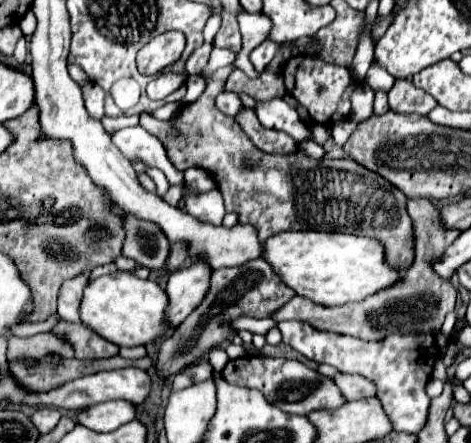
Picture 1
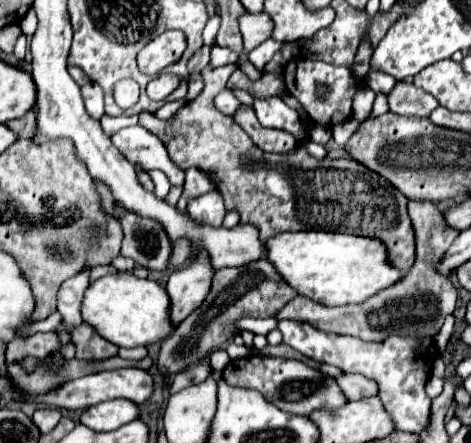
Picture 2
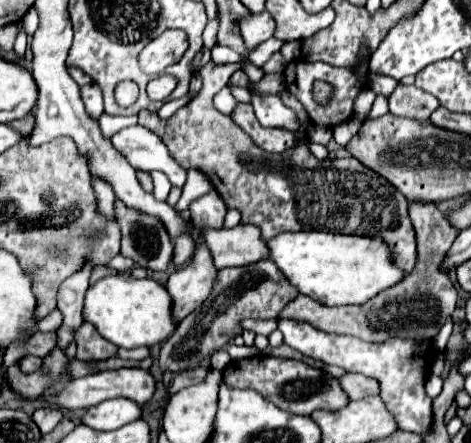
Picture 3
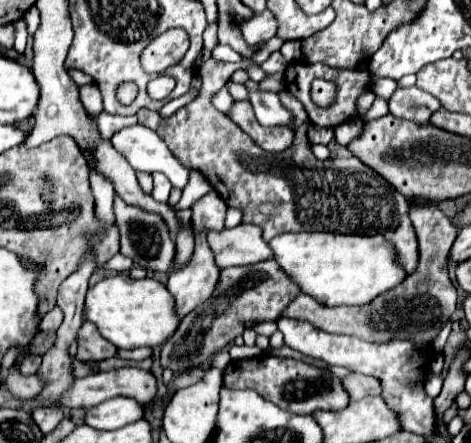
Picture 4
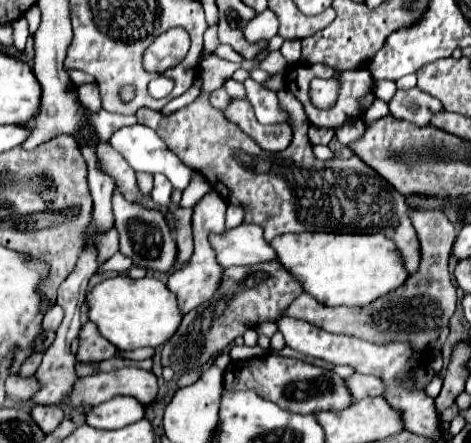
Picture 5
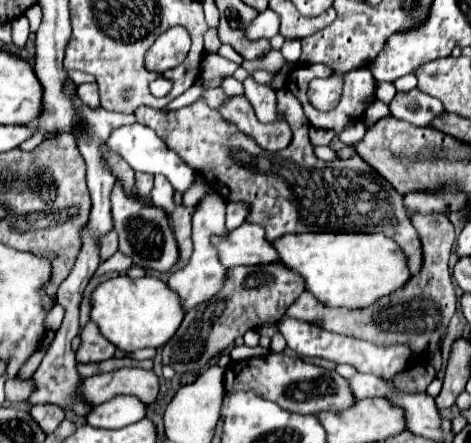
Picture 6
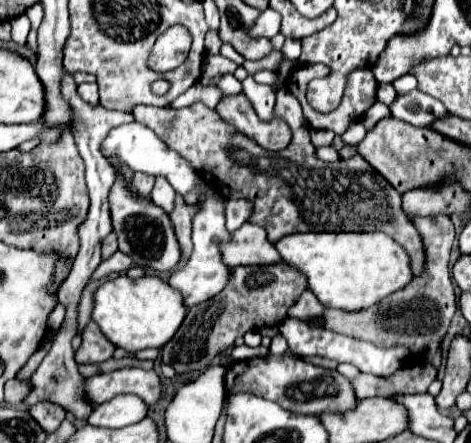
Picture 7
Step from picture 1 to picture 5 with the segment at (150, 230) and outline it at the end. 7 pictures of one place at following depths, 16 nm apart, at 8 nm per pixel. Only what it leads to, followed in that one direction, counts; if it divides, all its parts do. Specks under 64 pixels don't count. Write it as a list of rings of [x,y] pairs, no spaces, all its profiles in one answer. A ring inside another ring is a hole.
[[[114,188],[112,194],[112,210],[114,210],[114,226],[120,234],[120,252],[124,256],[130,256],[134,264],[142,268],[150,268],[158,272],[168,272],[174,268],[178,258],[178,246],[172,236],[172,228],[162,212],[126,200],[118,188]]]

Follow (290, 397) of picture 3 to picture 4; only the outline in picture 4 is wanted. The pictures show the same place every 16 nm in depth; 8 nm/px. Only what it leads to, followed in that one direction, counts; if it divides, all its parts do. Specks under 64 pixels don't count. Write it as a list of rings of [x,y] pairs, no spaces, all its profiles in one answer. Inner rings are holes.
[[[256,356],[256,358],[248,358],[248,360],[232,360],[226,370],[224,370],[224,386],[232,388],[232,390],[256,390],[260,396],[264,396],[266,400],[278,404],[282,410],[294,412],[294,414],[314,414],[318,410],[342,410],[350,404],[350,396],[348,392],[344,392],[344,386],[340,384],[340,378],[336,374],[332,374],[330,370],[324,368],[316,368],[310,366],[302,360],[294,360],[294,358],[282,358],[282,356]]]

